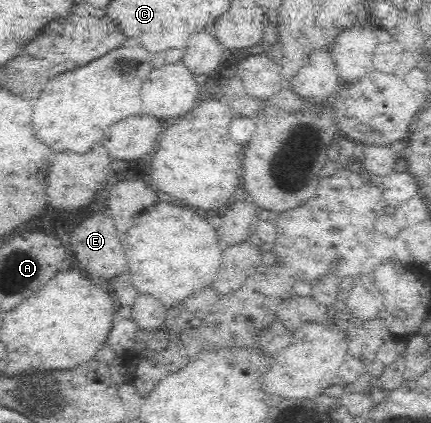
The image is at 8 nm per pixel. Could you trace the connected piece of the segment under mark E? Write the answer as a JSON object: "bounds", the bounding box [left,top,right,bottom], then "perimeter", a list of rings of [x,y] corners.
{"bounds":[71,213,125,277],"perimeter":[[[103,213],[87,217],[73,229],[71,239],[77,259],[91,275],[115,277],[125,269],[125,251],[111,217]]]}

